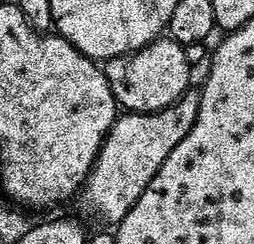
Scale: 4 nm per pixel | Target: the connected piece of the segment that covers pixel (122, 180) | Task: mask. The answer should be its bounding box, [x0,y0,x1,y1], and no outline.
[79,88,200,224]

